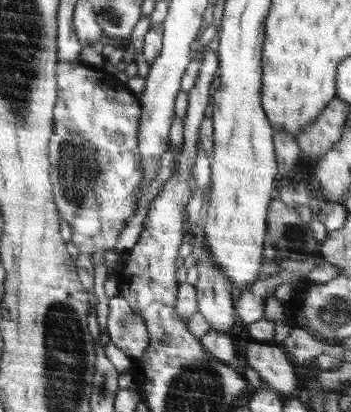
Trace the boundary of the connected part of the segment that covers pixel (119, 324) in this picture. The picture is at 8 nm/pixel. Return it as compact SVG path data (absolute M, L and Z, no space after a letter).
M121 295L109 298L107 332L109 339L132 360L143 356L150 339L144 319L133 311Z

